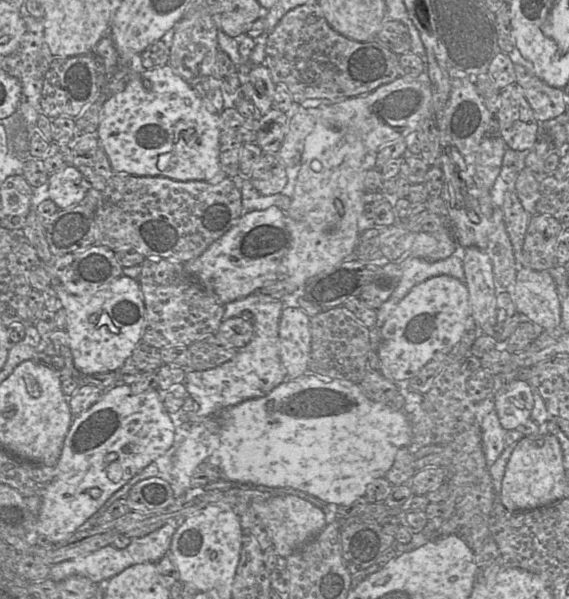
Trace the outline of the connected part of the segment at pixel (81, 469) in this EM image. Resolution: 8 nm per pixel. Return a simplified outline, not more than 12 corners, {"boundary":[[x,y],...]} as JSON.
{"boundary":[[117,383],[73,417],[37,534],[66,540],[175,427],[158,389]]}

